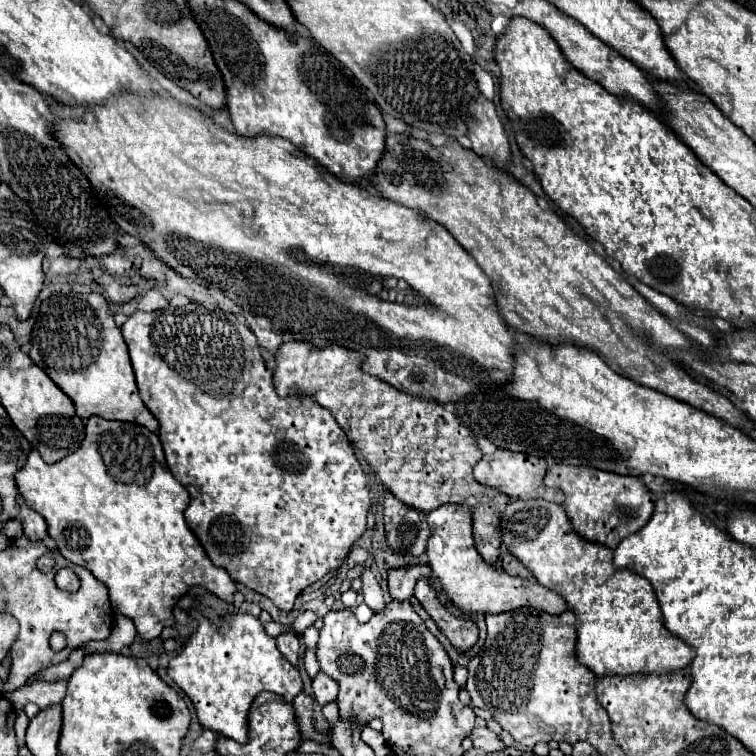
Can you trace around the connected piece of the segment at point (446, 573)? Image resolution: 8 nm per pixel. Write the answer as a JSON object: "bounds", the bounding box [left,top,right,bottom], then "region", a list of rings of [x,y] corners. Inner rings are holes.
{"bounds":[426,504,568,614],"region":[[[444,504],[438,506],[428,514],[430,524],[430,538],[426,546],[428,566],[432,568],[434,576],[442,584],[442,590],[446,592],[446,598],[450,604],[460,608],[466,614],[502,614],[516,608],[536,608],[544,610],[548,614],[562,614],[568,606],[562,596],[556,592],[544,588],[534,578],[514,578],[508,576],[504,570],[496,570],[494,566],[486,564],[482,556],[476,552],[474,540],[472,540],[472,520],[470,512],[456,504]]]}

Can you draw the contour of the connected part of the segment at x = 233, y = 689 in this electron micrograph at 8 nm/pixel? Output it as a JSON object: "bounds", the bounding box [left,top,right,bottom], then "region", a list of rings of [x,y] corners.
{"bounds":[168,608,302,742],"region":[[[196,608],[190,612],[198,626],[190,634],[184,648],[170,660],[168,676],[192,700],[202,728],[228,736],[236,742],[246,742],[246,716],[254,696],[262,690],[276,692],[286,702],[292,702],[302,692],[302,678],[276,648],[276,638],[268,636],[264,626],[252,614],[224,614],[220,624],[214,624]]]}

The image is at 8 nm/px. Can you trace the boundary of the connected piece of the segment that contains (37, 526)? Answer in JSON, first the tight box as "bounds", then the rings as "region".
{"bounds":[16,502,48,542],"region":[[[20,502],[20,514],[16,516],[16,520],[22,524],[24,534],[30,538],[30,542],[42,542],[48,536],[46,520],[26,502]]]}

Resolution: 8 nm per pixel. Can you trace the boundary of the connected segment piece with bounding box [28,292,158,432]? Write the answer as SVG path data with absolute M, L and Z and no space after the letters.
M86 292L46 298L40 302L30 344L30 358L74 402L76 416L82 420L100 416L108 420L136 422L152 432L158 430L158 420L138 396L126 342L112 320L112 312L108 314L108 302L104 296Z

